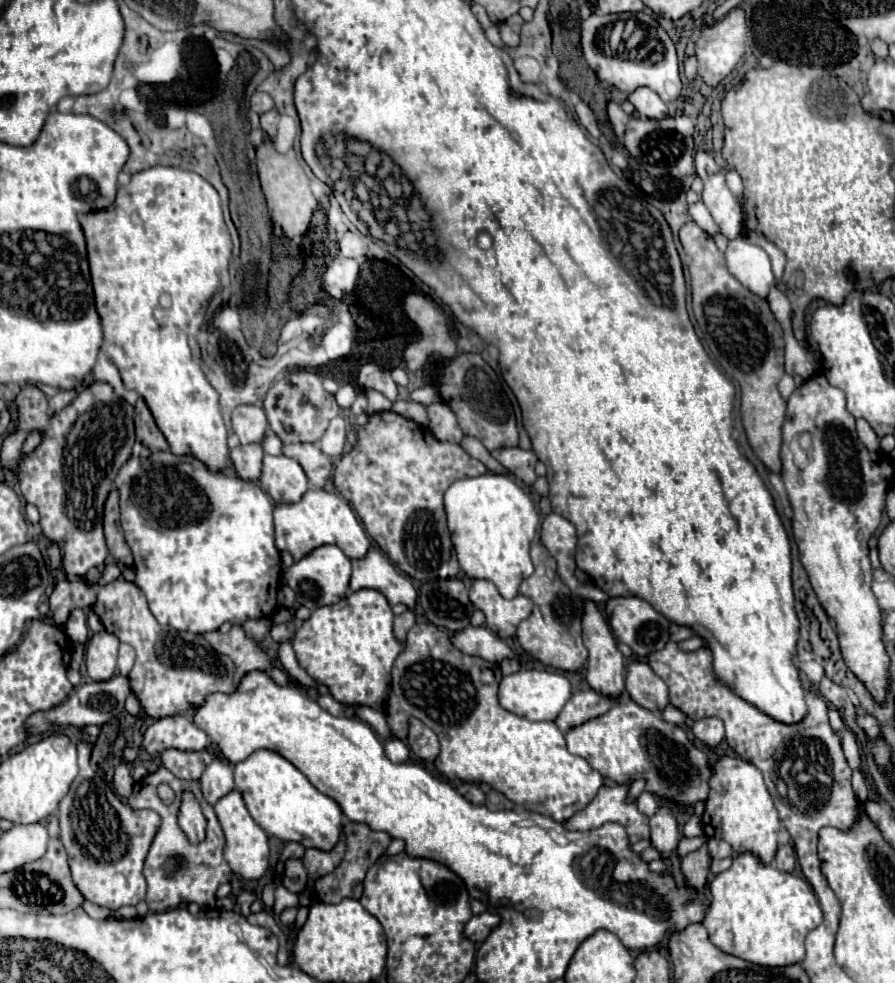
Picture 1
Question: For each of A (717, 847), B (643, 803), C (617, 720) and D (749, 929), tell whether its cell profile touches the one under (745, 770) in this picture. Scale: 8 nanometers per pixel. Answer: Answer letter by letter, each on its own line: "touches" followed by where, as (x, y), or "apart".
A: touches (724, 840)
B: apart
C: touches (709, 784)
D: touches (755, 857)

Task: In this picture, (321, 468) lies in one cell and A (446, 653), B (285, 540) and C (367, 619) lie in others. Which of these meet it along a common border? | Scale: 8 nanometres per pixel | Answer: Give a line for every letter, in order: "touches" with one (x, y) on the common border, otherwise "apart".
A: apart
B: touches (318, 488)
C: apart

